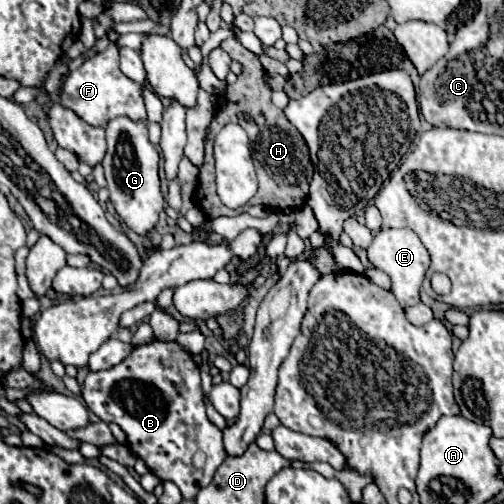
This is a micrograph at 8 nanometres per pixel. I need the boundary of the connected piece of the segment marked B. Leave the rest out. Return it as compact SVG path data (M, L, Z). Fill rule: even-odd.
M158 341L134 347L132 353L116 367L106 371L90 371L82 385L82 397L88 409L104 423L116 423L128 437L128 447L134 455L142 457L152 473L160 479L174 481L184 499L194 499L202 487L212 483L212 477L220 463L226 459L222 447L222 431L206 417L204 391L200 383L200 367L194 357L176 341ZM202 451L206 461L202 467L194 465L194 455Z

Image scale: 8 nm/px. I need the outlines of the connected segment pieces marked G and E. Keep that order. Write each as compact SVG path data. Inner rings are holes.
M116 117L108 121L106 125L108 151L102 161L102 167L110 189L110 201L114 203L120 219L132 231L146 235L158 221L158 213L164 207L164 197L158 179L160 153L148 139L148 127L134 127L134 123L136 121L132 121L130 117Z
M382 229L374 235L374 239L372 239L372 243L366 251L368 251L370 263L376 269L384 271L392 279L392 293L396 295L398 303L404 309L420 303L418 291L420 291L420 285L422 285L424 273L430 265L430 255L412 229Z

